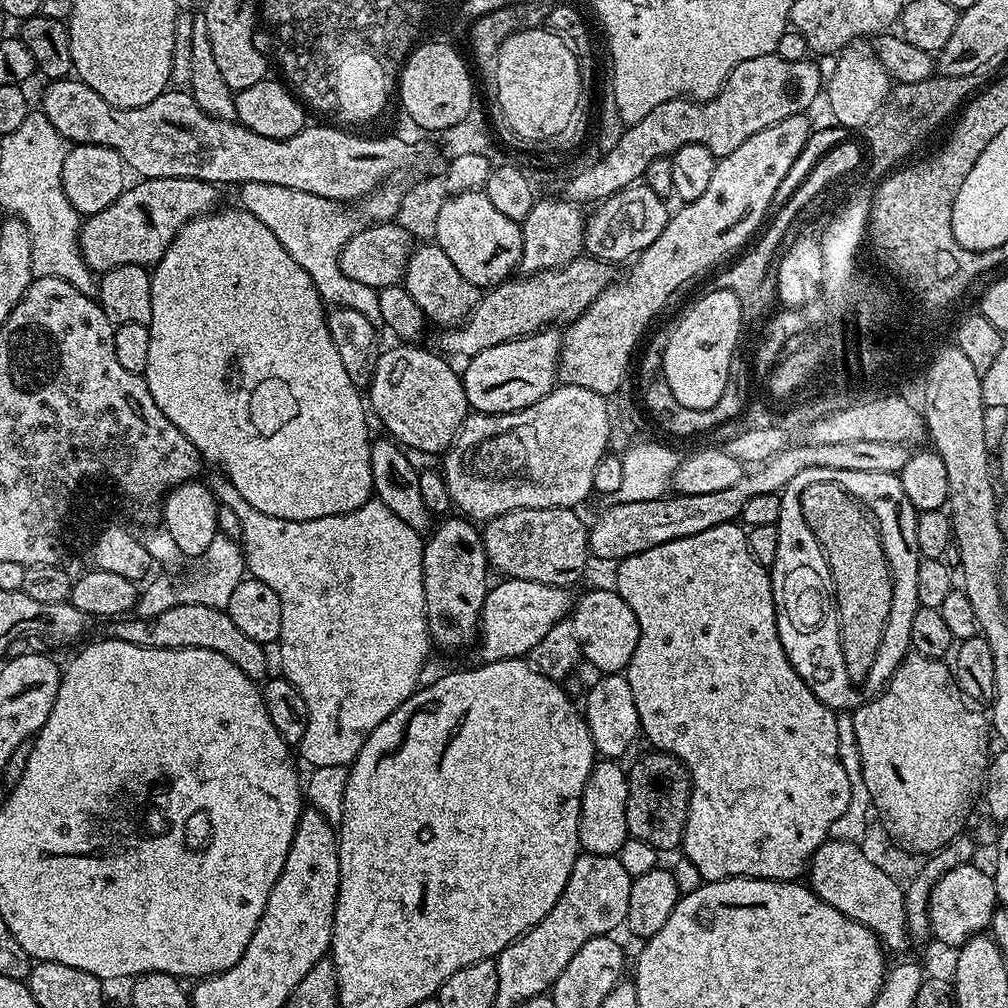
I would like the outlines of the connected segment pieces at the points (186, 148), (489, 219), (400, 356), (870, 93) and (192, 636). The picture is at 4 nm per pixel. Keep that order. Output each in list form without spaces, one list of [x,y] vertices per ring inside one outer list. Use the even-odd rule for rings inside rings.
[[[79,78],[53,80],[47,86],[49,88],[45,90],[39,107],[50,120],[50,126],[58,130],[58,134],[62,134],[73,145],[93,144],[114,150],[131,171],[133,168],[137,172],[137,177],[145,180],[194,178],[217,186],[270,182],[274,186],[290,186],[290,190],[306,190],[306,194],[314,194],[318,198],[356,202],[352,200],[375,192],[381,182],[391,177],[388,175],[392,168],[406,163],[409,156],[404,150],[398,151],[400,153],[392,152],[392,140],[384,140],[379,144],[378,141],[367,140],[364,136],[351,136],[348,133],[351,131],[340,126],[329,126],[327,123],[316,124],[313,128],[312,125],[305,126],[298,134],[285,140],[262,138],[262,134],[254,134],[254,130],[239,122],[218,120],[215,116],[206,114],[196,105],[191,91],[188,90],[166,90],[161,96],[154,98],[154,102],[146,102],[146,106],[119,108],[110,106],[110,102],[102,98],[102,94],[90,90],[90,86],[86,86]]]
[[[481,190],[450,196],[438,210],[434,243],[454,262],[454,270],[476,290],[487,290],[504,283],[517,271],[522,258],[521,225],[506,218]]]
[[[400,342],[397,345],[397,348],[381,351],[376,360],[375,374],[368,387],[369,407],[371,411],[373,408],[377,418],[392,431],[389,432],[391,437],[405,449],[441,455],[453,443],[462,422],[470,414],[463,377],[449,365],[451,363],[443,355],[435,351],[432,353],[424,348],[416,348],[420,346],[412,342]]]
[[[857,42],[848,45],[843,52],[835,57],[836,69],[832,72],[832,77],[826,80],[826,100],[828,96],[828,108],[832,111],[832,116],[839,127],[854,130],[854,128],[863,129],[865,125],[873,119],[871,117],[879,110],[885,107],[886,101],[890,96],[890,77],[888,72],[882,66],[879,56],[876,55],[875,47],[868,42]]]
[[[180,605],[165,610],[154,617],[116,618],[111,621],[107,635],[114,640],[130,642],[130,646],[143,648],[201,648],[214,650],[222,654],[222,658],[230,658],[246,678],[257,682],[263,681],[269,675],[268,656],[265,645],[254,642],[234,622],[230,622],[228,613],[222,609],[212,609],[202,605]],[[268,672],[268,673],[267,673]]]

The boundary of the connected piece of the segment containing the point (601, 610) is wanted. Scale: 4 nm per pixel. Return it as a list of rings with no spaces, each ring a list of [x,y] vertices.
[[[611,587],[596,588],[593,592],[586,593],[581,600],[575,601],[570,619],[580,655],[597,668],[597,673],[620,674],[627,669],[634,654],[634,646],[638,646],[640,627],[638,618],[634,618],[634,610],[626,606],[624,599],[615,590]]]

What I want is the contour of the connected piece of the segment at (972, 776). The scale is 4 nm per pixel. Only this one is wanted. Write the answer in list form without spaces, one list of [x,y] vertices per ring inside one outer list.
[[[912,652],[905,656],[904,661],[894,670],[894,674],[887,677],[886,683],[888,685],[885,686],[884,692],[877,691],[871,698],[865,699],[864,703],[855,709],[850,716],[854,738],[858,746],[858,754],[862,762],[862,778],[866,782],[868,799],[870,803],[878,808],[878,814],[881,815],[886,830],[897,844],[913,854],[935,853],[940,848],[946,847],[952,839],[965,831],[964,823],[967,822],[968,815],[972,812],[972,803],[978,800],[978,797],[981,795],[984,774],[988,771],[990,759],[990,751],[988,752],[988,736],[990,740],[989,717],[985,713],[983,716],[982,713],[975,712],[975,710],[980,710],[977,710],[969,703],[964,693],[961,692],[960,685],[956,683],[953,669],[949,665],[947,668],[944,663],[943,659],[934,656],[924,656],[920,652]]]

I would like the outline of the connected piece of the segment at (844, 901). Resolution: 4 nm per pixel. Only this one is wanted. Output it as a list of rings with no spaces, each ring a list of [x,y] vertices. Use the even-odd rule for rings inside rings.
[[[831,838],[825,840],[812,855],[812,863],[806,869],[806,880],[822,902],[870,929],[889,953],[900,952],[909,946],[904,888],[871,863],[859,843]]]

